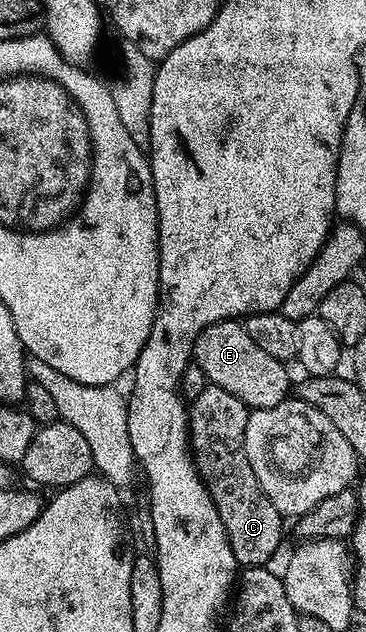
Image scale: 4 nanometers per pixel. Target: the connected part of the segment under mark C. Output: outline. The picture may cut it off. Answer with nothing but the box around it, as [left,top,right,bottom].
[189,385,285,568]

